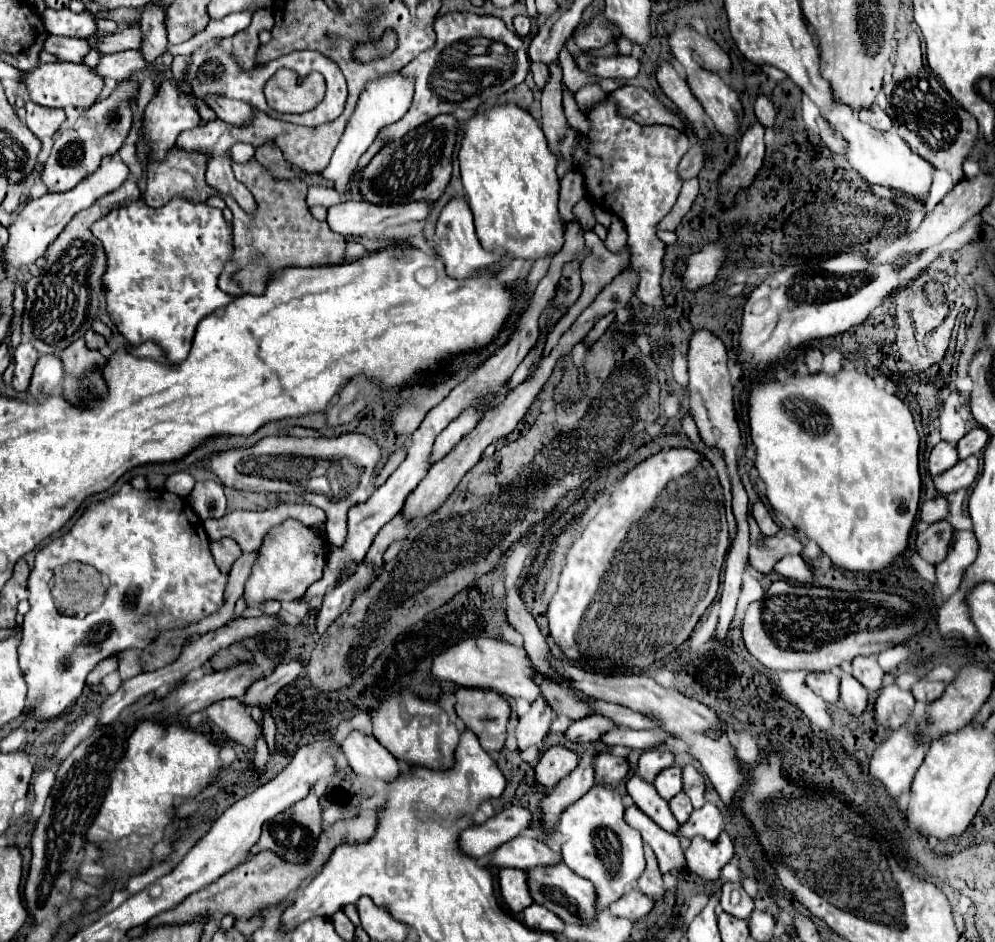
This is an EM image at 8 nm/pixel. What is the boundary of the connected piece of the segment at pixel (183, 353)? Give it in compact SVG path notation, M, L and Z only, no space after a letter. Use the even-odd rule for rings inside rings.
M175 198L163 208L149 208L145 202L133 202L119 210L111 210L111 214L91 226L91 232L101 240L107 254L107 274L103 274L103 282L107 288L107 312L117 330L135 346L155 342L171 364L187 358L197 324L235 300L235 296L225 294L217 286L217 278L227 258L233 254L229 224L217 208L191 204L183 198Z

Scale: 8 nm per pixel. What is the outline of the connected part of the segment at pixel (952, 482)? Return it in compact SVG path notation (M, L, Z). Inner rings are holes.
M969 456L965 460L959 460L947 472L935 476L933 482L939 494L951 494L951 492L957 492L959 488L969 488L975 482L977 472L979 472L979 458Z

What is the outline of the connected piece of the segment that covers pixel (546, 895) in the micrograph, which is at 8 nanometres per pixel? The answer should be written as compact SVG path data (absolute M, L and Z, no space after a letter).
M563 862L555 866L535 866L527 870L527 886L533 902L547 906L563 922L579 924L579 926L589 926L595 922L595 888L585 878L579 878L575 872L571 872Z

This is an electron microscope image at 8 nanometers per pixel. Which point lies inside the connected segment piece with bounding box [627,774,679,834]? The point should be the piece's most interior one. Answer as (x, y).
(643, 793)

